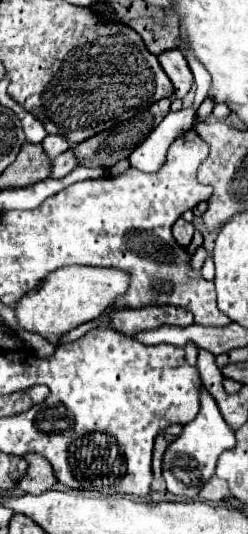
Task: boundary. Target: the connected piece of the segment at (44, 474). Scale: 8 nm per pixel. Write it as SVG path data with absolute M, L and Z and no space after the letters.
M27 454L25 460L27 460L29 468L27 468L25 476L17 484L23 492L41 494L41 492L45 492L45 490L49 490L49 488L53 488L57 484L53 468L51 468L51 464L43 456Z

